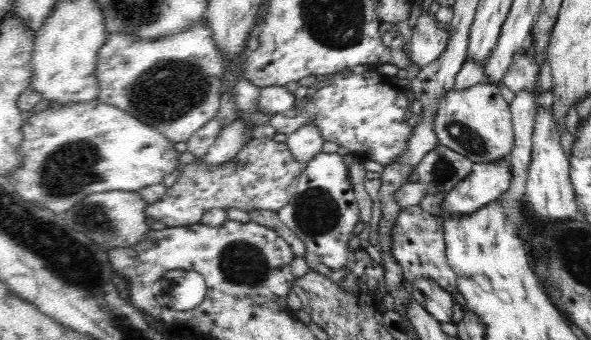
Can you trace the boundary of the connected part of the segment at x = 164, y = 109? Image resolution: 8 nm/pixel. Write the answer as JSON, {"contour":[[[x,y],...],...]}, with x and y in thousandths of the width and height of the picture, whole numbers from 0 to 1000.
{"contour":[[[347,47],[333,71],[320,71],[316,88],[272,112],[234,112],[208,94],[191,94],[183,100],[181,121],[164,156],[159,218],[168,259],[164,291],[178,306],[191,306],[247,368],[269,379],[294,421],[315,418],[355,347],[367,341],[372,229],[381,194],[384,168],[362,124],[357,76]]]}

